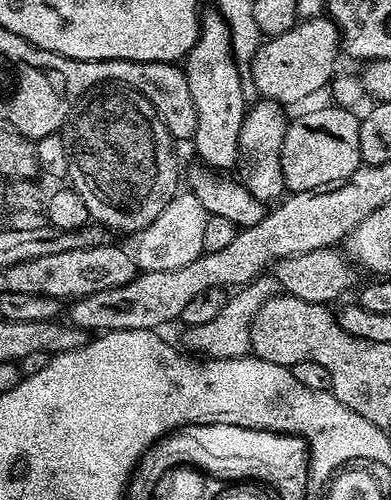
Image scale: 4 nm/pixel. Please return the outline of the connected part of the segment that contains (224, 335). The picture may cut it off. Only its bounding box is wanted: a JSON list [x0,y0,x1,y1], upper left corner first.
[180,274,281,360]

